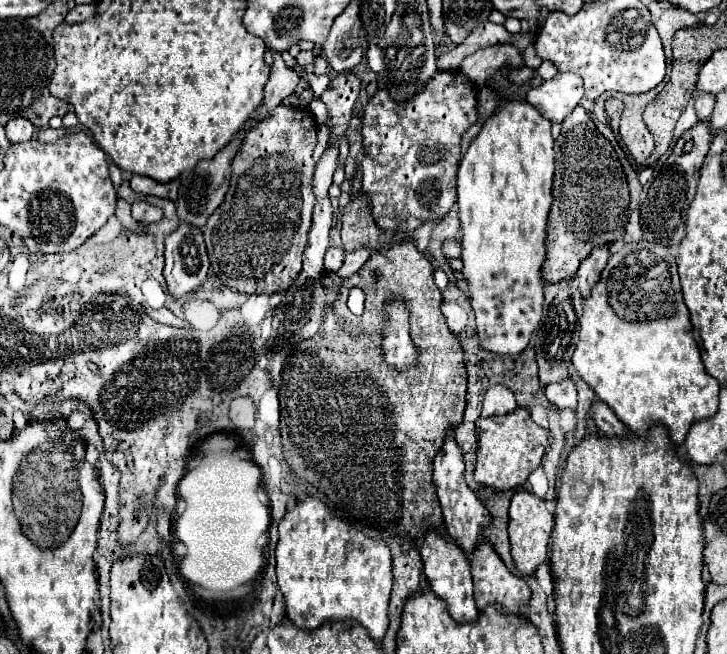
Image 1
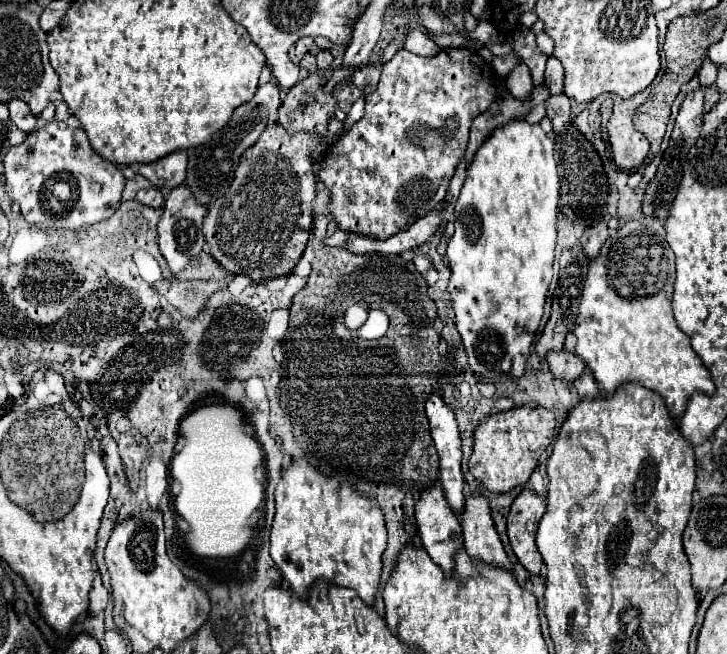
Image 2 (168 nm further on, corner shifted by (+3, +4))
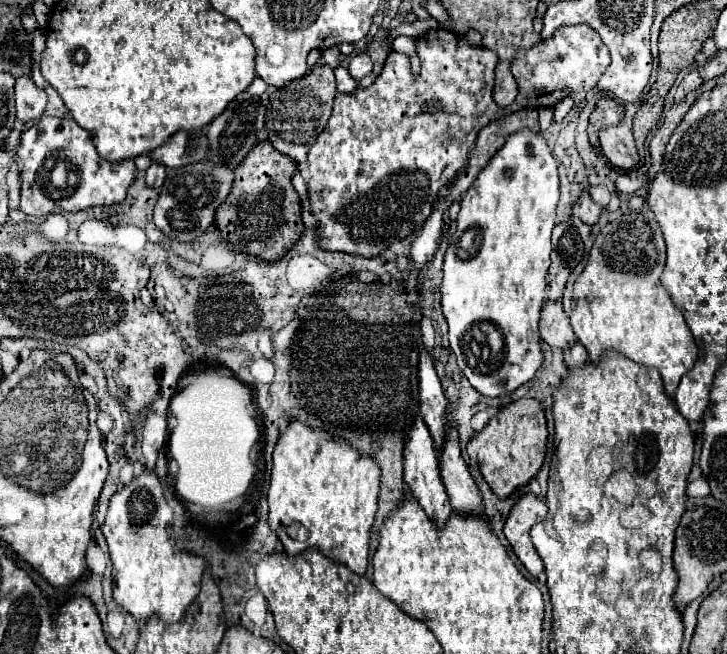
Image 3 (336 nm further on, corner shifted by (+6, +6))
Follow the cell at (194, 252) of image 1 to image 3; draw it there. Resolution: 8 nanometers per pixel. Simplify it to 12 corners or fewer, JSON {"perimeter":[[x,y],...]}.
{"perimeter":[[210,162],[172,168],[154,224],[194,242],[214,222],[234,172]]}

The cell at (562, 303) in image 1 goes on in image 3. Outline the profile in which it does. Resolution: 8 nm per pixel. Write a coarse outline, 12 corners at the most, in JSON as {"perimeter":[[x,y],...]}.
{"perimeter":[[574,224],[552,234],[548,298],[556,302],[572,270],[584,260]]}

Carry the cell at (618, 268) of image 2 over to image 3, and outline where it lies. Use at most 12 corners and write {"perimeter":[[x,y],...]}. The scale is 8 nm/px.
{"perimeter":[[652,210],[602,228],[570,324],[592,364],[658,368],[672,398],[698,346],[660,284]]}

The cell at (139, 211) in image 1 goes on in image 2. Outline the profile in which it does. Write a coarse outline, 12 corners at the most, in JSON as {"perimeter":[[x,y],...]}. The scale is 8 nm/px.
{"perimeter":[[143,188],[137,200],[147,206],[163,206],[165,196],[157,188]]}

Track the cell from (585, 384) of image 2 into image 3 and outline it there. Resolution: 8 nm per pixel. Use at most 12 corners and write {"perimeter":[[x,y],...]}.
{"perimeter":[[576,342],[564,350],[564,360],[570,370],[582,368],[588,362],[588,354],[582,344]]}

